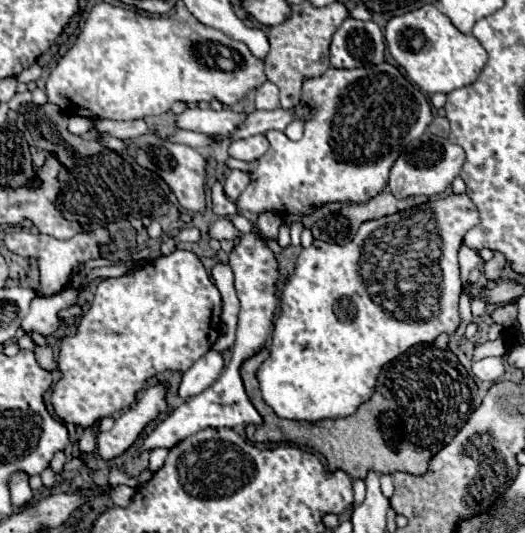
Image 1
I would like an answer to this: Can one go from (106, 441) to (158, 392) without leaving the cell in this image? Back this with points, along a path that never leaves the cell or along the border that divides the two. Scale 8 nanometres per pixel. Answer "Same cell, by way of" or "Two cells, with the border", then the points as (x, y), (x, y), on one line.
Same cell, by way of (115, 443)

